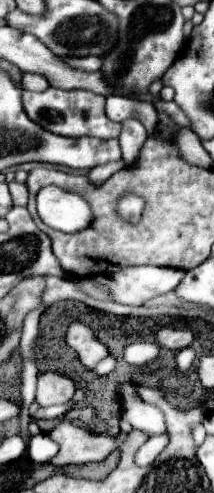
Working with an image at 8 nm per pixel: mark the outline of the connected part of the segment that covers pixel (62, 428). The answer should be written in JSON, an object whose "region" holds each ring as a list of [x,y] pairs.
{"region":[[[70,413],[65,414],[64,419],[49,433],[50,438],[60,446],[58,454],[50,458],[50,462],[56,466],[102,462],[114,450],[118,450],[128,436],[126,432],[116,436],[96,434],[76,426],[72,420]]]}

